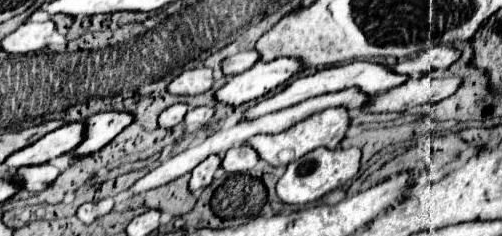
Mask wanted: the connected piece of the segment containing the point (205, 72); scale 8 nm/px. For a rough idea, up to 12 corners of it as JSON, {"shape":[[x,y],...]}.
{"shape":[[192,68],[176,76],[168,92],[204,94],[212,88],[212,68]]}

